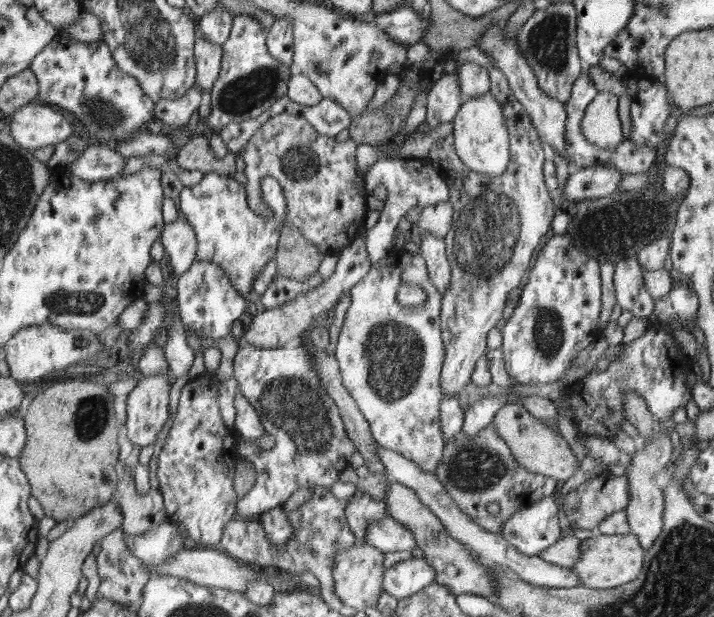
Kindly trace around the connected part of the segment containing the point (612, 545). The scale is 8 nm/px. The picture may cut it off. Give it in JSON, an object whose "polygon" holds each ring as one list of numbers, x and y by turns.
{"polygon":[[594,532,592,538,580,542,581,558,572,567,581,581,581,586,596,589,618,588,636,580,644,569,645,547,634,533,602,534]]}

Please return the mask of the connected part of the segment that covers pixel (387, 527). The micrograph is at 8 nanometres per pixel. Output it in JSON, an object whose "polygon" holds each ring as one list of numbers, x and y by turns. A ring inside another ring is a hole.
{"polygon":[[388,516,382,520,374,520,366,526,365,544,378,547,384,552,413,551,417,547,414,533]]}

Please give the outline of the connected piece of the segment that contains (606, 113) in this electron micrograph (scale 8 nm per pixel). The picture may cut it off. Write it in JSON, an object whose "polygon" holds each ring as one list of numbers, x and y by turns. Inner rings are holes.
{"polygon":[[598,92,585,110,581,122,582,132,593,146,603,150,615,150,624,140,618,115,619,96]]}

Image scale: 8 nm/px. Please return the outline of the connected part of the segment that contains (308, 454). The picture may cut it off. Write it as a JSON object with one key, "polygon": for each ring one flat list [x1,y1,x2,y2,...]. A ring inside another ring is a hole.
{"polygon":[[246,342,238,346,233,376,238,381,238,391,258,412,264,434,274,439,276,444,270,450,262,450,260,446,249,444,247,441,239,446,239,456,248,459,254,465,256,482,246,495,237,500,236,520,250,521,250,518,258,514,282,507,294,490,301,486,320,485,330,488,334,482,342,482,342,474,346,474,346,470,354,466,354,454,358,454,358,446,354,445,354,439,350,438,345,419,341,418,340,410,335,406,333,398,322,387,318,372,313,366,311,353,308,346,297,343,276,349,256,347]]}

